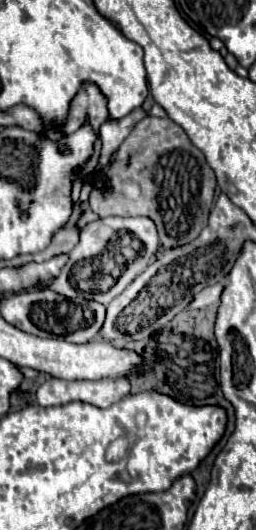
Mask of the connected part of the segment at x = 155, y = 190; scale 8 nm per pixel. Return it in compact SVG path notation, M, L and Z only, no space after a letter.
M145 117L139 121L113 155L107 175L113 191L109 195L93 191L91 211L101 219L109 215L151 217L159 231L157 253L189 245L199 237L201 229L205 229L217 187L215 173L207 165L203 153L189 141L187 133L171 119Z

